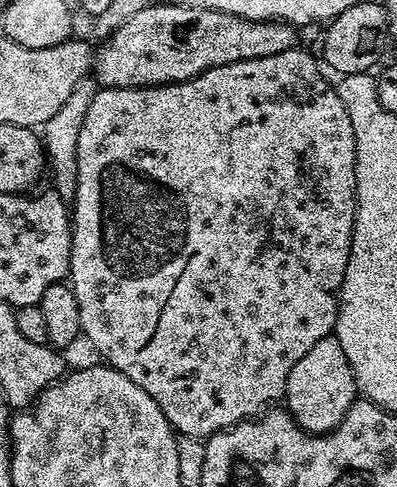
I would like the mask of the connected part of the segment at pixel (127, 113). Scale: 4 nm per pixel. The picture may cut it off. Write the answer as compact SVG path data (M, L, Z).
M296 46L296 47L293 47L293 48L289 48L289 49L287 49L287 50L285 50L285 51L284 51L284 52L283 52L283 53L277 53L277 54L273 54L273 56L272 56L272 57L263 57L263 58L249 58L249 59L248 59L248 60L245 60L245 61L237 61L237 62L231 62L231 63L229 63L229 65L223 65L223 66L214 66L214 68L213 68L213 69L209 69L209 70L205 70L205 71L204 71L204 72L203 72L203 73L202 73L202 74L201 74L201 75L199 75L199 76L195 76L195 77L194 77L194 78L193 78L193 79L192 79L192 80L186 80L186 81L185 81L185 82L177 82L177 83L176 83L176 84L159 84L159 85L157 85L157 87L156 87L156 88L105 88L105 87L100 87L100 88L99 88L99 89L98 89L98 92L97 92L97 93L96 93L96 95L95 95L95 97L94 97L94 98L93 98L93 100L92 100L92 102L91 102L91 103L90 103L90 105L89 105L89 110L88 110L88 113L87 113L87 114L85 114L85 120L84 120L84 125L83 125L83 126L81 126L81 132L80 132L80 138L78 138L78 139L77 139L77 152L76 152L76 156L77 156L77 178L76 178L76 196L75 196L75 201L74 201L74 203L73 203L73 207L72 207L72 208L71 208L71 209L70 209L70 212L69 212L69 215L70 215L70 217L71 217L71 270L70 270L70 273L69 273L69 283L70 283L70 285L71 285L71 289L72 289L72 290L73 290L73 294L74 294L74 295L75 295L75 297L76 297L76 298L77 298L77 310L81 310L81 326L82 326L82 327L83 327L83 330L82 330L82 335L83 335L83 336L84 336L84 337L85 337L85 340L86 340L86 336L87 336L87 340L88 340L88 342L89 342L89 343L91 343L91 344L92 344L92 346L93 346L93 347L95 347L95 348L96 348L96 350L97 350L97 351L99 351L99 352L100 352L100 354L101 354L101 355L103 355L103 356L104 356L104 357L103 357L103 356L100 356L100 357L102 357L102 359L103 359L103 360L104 360L104 361L106 361L106 363L107 363L107 364L108 364L108 365L110 365L110 367L112 367L112 368L115 368L115 369L117 369L117 371L119 371L119 372L120 372L120 373L121 373L121 374L125 374L125 378L129 378L129 382L137 382L137 386L141 386L141 390L145 390L145 394L149 394L149 398L153 398L153 402L157 402L157 406L161 406L161 414L165 414L165 418L166 418L166 419L167 419L167 420L168 420L168 422L170 422L170 424L171 424L171 427L172 427L172 428L174 428L174 429L175 429L175 431L176 431L176 433L178 433L178 435L179 435L179 436L192 436L192 437L193 437L193 438L197 438L197 439L198 439L198 440L202 440L202 441L206 441L206 439L207 439L207 437L209 437L209 436L212 436L212 435L213 435L213 434L217 434L217 433L218 433L218 432L220 432L220 431L221 431L221 430L225 430L225 429L226 429L226 428L231 428L231 427L233 427L233 426L234 426L234 424L239 424L239 423L240 423L240 422L241 422L241 421L243 421L243 420L250 420L250 419L252 419L252 418L254 418L254 417L256 417L256 416L258 416L258 415L260 415L260 413L262 413L262 412L263 412L263 411L264 411L264 409L266 409L266 408L267 408L267 407L268 407L268 406L271 406L271 405L274 405L274 404L275 404L275 403L276 403L276 402L279 402L279 401L282 401L282 400L283 400L283 399L284 399L284 397L286 397L286 395L287 395L287 379L288 379L288 378L289 378L289 370L293 370L293 366L297 366L297 362L298 362L298 360L299 360L299 359L301 359L301 358L302 358L302 356L303 356L303 355L305 355L305 353L307 353L307 351L308 351L308 350L310 350L310 349L311 349L311 347L313 347L313 346L314 346L314 345L315 345L315 343L317 343L317 342L321 342L321 338L325 338L325 337L326 337L326 336L330 336L330 335L332 335L332 333L334 333L334 330L335 330L335 319L336 319L336 318L337 318L337 314L338 314L338 313L339 313L339 291L340 291L340 290L341 290L341 282L342 282L342 281L343 281L343 279L344 279L344 278L345 278L345 266L349 266L349 254L350 254L350 253L351 253L351 239L352 239L352 238L353 238L353 230L354 230L354 229L355 229L355 135L354 135L354 134L353 134L353 126L352 126L352 125L351 125L351 123L350 123L350 122L349 122L349 114L345 114L345 106L341 106L341 98L340 98L340 97L339 97L339 95L337 95L337 94L336 94L336 92L335 92L335 89L334 89L334 87L333 87L333 84L332 84L332 81L330 81L330 82L329 82L329 81L327 81L327 80L326 80L326 78L325 78L325 77L323 77L323 72L324 72L324 69L323 69L323 68L322 68L322 67L321 67L321 64L320 64L320 61L319 61L319 60L318 60L318 59L316 59L316 57L315 57L315 60L316 60L316 61L315 61L315 60L314 60L314 58L313 58L313 57L311 57L311 56L310 56L310 54L309 54L309 53L307 53L307 52L302 52L302 50L301 50L301 48L302 48L302 47L299 47L299 46Z

